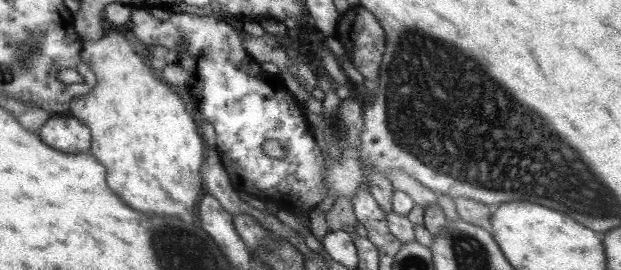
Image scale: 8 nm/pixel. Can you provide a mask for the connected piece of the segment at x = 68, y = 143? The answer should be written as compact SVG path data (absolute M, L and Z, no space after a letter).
M70 114L51 115L39 129L38 137L45 144L63 153L90 152L92 136L85 123Z

